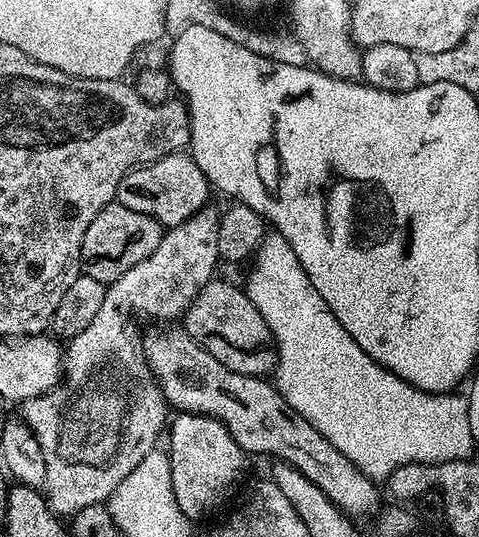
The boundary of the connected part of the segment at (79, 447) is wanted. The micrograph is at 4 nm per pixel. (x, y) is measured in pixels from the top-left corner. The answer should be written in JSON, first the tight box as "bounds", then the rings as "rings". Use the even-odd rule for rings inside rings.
{"bounds":[21,205,220,517],"rings":[[[207,205],[201,211],[197,211],[192,217],[188,217],[188,221],[184,221],[178,227],[169,228],[163,234],[160,245],[156,245],[156,253],[152,253],[152,257],[148,257],[144,261],[140,261],[140,265],[132,265],[132,269],[128,269],[128,273],[124,273],[115,283],[109,284],[104,297],[104,305],[100,305],[100,313],[96,313],[96,318],[92,320],[92,325],[88,325],[88,329],[84,329],[84,333],[80,333],[75,339],[69,340],[64,347],[64,374],[61,376],[61,382],[58,386],[52,388],[44,395],[29,399],[21,404],[21,418],[30,426],[32,433],[36,437],[36,441],[40,441],[40,449],[46,458],[46,481],[44,484],[44,494],[49,502],[50,510],[59,517],[73,517],[80,509],[88,509],[90,505],[97,503],[105,504],[109,500],[110,495],[116,489],[116,485],[120,485],[120,481],[124,481],[124,477],[128,477],[128,473],[132,473],[132,469],[136,469],[136,465],[140,465],[140,461],[144,461],[144,457],[149,451],[155,450],[159,446],[158,434],[162,431],[162,426],[167,426],[168,415],[166,419],[166,411],[168,412],[168,404],[164,393],[159,389],[154,381],[154,374],[150,372],[150,367],[146,363],[146,356],[143,348],[140,346],[140,335],[138,339],[138,331],[134,328],[134,319],[130,315],[159,315],[162,319],[170,319],[166,321],[174,321],[177,317],[185,316],[186,310],[190,308],[190,302],[198,295],[198,290],[215,278],[214,271],[220,264],[220,256],[218,253],[218,234],[220,233],[219,208],[213,205]]]}

